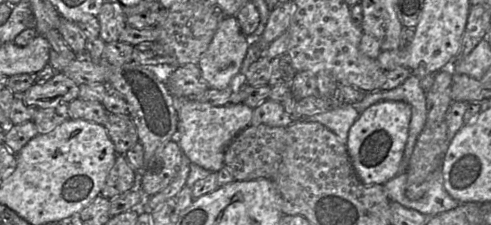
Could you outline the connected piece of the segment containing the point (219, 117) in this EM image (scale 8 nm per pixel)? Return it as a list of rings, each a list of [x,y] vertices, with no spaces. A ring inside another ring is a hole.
[[[174,97],[174,106],[178,114],[178,129],[171,140],[178,143],[191,164],[218,172],[224,166],[227,146],[238,133],[251,124],[253,109],[243,103],[212,107],[186,97]]]

